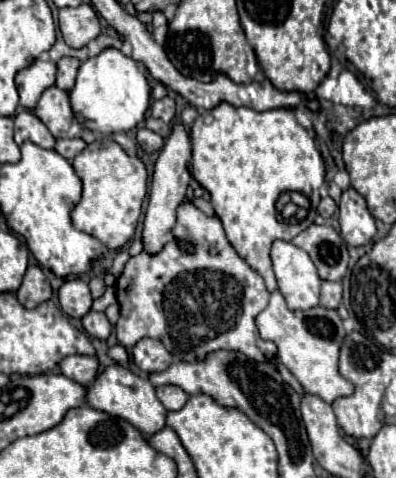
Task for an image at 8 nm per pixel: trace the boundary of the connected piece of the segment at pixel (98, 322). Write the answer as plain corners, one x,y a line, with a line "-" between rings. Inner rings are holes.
90,310
88,314
82,316
82,326
88,332
88,336
100,338
100,340
106,340
110,336
110,332
112,332
112,326
110,326
110,322
108,322
104,312

